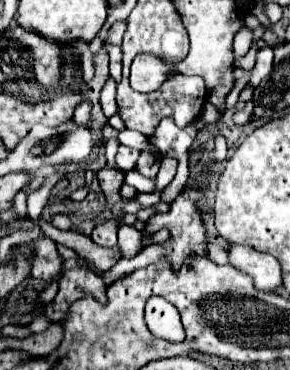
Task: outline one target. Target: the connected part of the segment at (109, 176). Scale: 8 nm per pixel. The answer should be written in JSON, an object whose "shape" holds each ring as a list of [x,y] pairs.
{"shape":[[[105,167],[105,169],[101,169],[101,171],[97,173],[97,179],[99,179],[101,191],[103,191],[105,199],[107,199],[105,209],[111,209],[111,207],[121,199],[119,189],[121,189],[121,185],[123,185],[123,171]]]}

